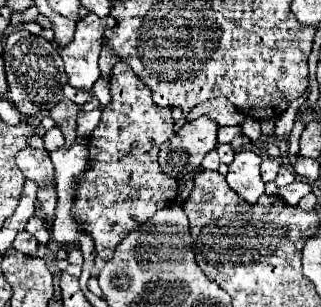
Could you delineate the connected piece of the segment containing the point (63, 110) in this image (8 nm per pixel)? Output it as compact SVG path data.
M62 99L58 105L50 109L50 117L56 121L56 125L64 133L66 147L74 145L76 141L76 115L78 115L78 105L72 103L70 99Z

